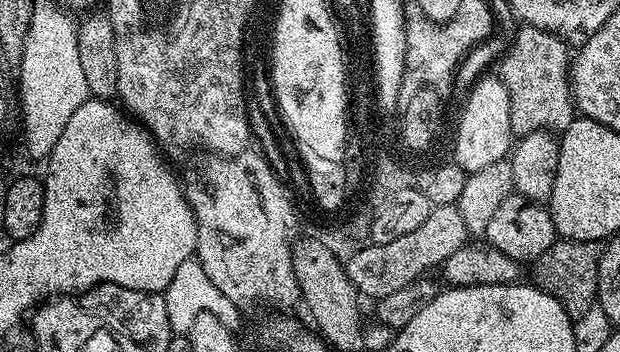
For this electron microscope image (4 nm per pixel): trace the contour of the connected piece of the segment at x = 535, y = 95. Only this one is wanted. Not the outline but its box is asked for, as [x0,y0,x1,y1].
[499,26,575,138]

